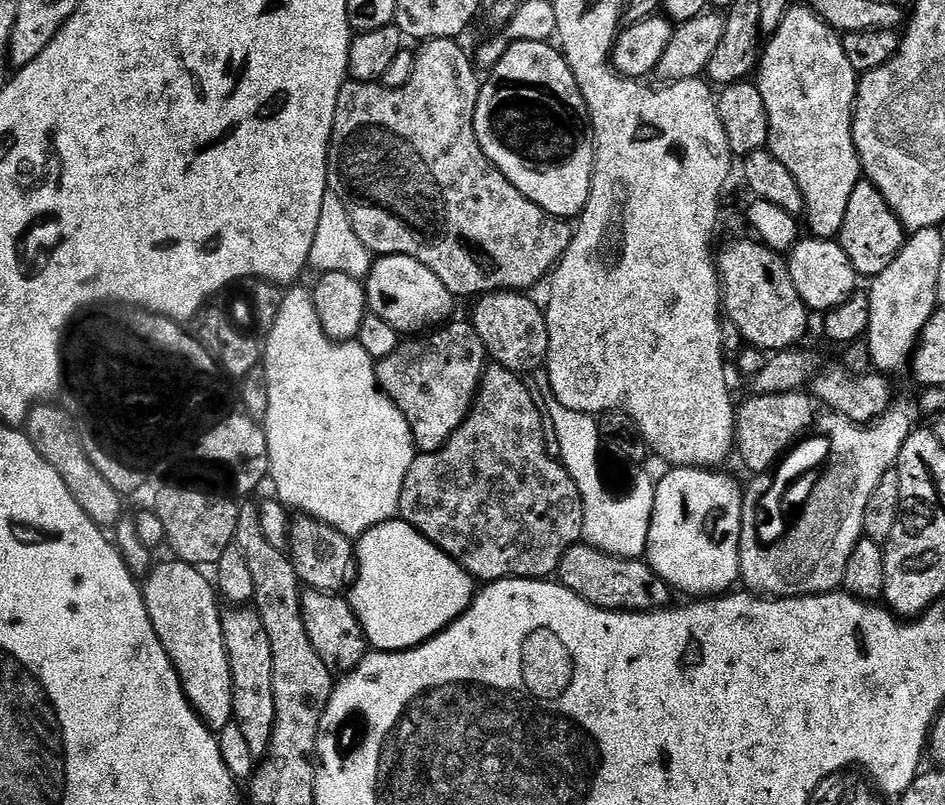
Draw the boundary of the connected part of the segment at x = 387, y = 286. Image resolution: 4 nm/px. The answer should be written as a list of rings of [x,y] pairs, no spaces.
[[[408,255],[377,257],[364,285],[369,311],[384,322],[390,322],[403,335],[425,333],[453,317],[454,298],[451,287],[428,267],[424,267],[422,262]]]

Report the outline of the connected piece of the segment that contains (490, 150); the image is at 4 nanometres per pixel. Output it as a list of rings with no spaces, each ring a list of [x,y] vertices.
[[[549,41],[512,42],[481,83],[474,130],[486,158],[543,212],[561,218],[576,218],[583,212],[592,189],[596,143],[592,141],[588,107],[559,47]]]

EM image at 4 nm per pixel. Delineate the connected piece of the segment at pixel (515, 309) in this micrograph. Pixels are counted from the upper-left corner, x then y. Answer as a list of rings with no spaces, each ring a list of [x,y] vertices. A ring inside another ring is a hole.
[[[492,292],[480,300],[476,313],[470,317],[478,338],[482,338],[484,351],[495,363],[500,364],[506,370],[517,374],[524,372],[536,372],[545,367],[548,359],[548,327],[544,321],[544,308],[536,305],[528,296],[520,292]]]

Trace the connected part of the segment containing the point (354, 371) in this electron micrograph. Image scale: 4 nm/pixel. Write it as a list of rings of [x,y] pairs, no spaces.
[[[292,286],[285,291],[288,293],[285,294],[284,301],[276,308],[276,318],[269,327],[268,341],[262,357],[262,373],[265,376],[269,392],[269,412],[266,414],[262,427],[268,439],[270,484],[276,487],[275,495],[279,501],[289,509],[297,508],[295,510],[297,513],[318,518],[350,538],[359,538],[374,526],[387,520],[397,519],[402,498],[402,486],[406,482],[406,474],[410,474],[410,466],[416,461],[418,455],[416,439],[412,437],[412,431],[402,410],[398,410],[398,406],[394,406],[391,398],[381,390],[376,377],[376,361],[370,354],[366,354],[366,350],[362,350],[359,342],[331,340],[326,334],[326,330],[322,330],[322,322],[318,322],[318,310],[312,301],[311,291],[307,287],[305,289],[300,287]]]

